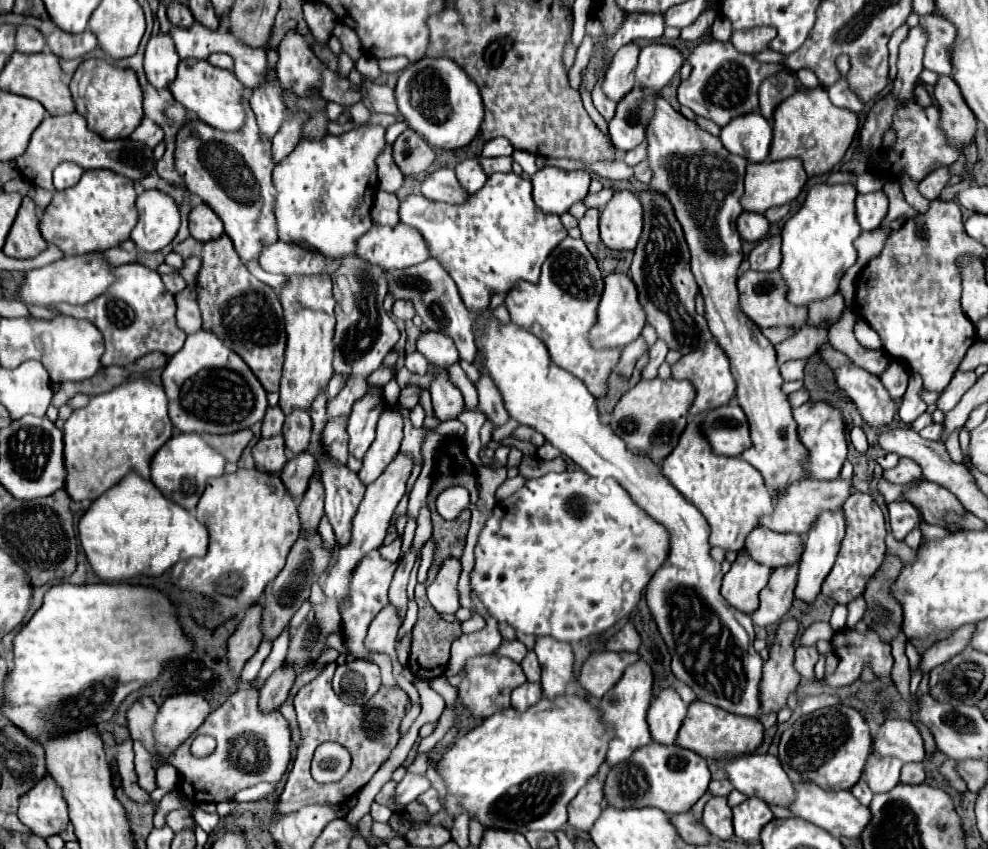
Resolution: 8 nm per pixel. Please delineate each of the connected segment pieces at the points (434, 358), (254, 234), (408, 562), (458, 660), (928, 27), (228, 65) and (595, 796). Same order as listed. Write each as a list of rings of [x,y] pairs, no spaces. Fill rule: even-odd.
[[[428,331],[418,339],[416,347],[430,363],[436,363],[440,367],[450,367],[458,363],[458,349],[452,339],[444,333]]]
[[[248,107],[246,125],[236,133],[218,131],[202,121],[184,125],[176,139],[176,169],[186,189],[198,195],[224,223],[226,235],[232,239],[242,261],[258,261],[260,251],[268,243],[276,243],[274,219],[274,187],[272,187],[272,153],[270,143],[260,141],[254,113]]]
[[[410,549],[410,553],[404,557],[404,561],[398,565],[396,573],[394,573],[394,579],[392,579],[392,585],[390,585],[390,593],[388,593],[388,599],[390,603],[396,607],[400,619],[406,617],[406,605],[408,605],[408,597],[406,597],[406,585],[408,585],[408,575],[414,567],[414,553]]]
[[[472,595],[472,601],[474,601],[476,609],[484,615],[486,627],[482,631],[478,631],[478,633],[460,635],[460,637],[454,640],[450,650],[450,663],[448,663],[448,673],[450,675],[458,675],[460,669],[464,667],[464,661],[466,659],[494,653],[502,645],[502,635],[498,631],[496,621],[484,611],[484,607],[474,599],[474,595]]]
[[[934,13],[922,15],[920,27],[924,27],[924,33],[928,33],[928,43],[924,47],[924,59],[922,59],[924,69],[930,69],[938,75],[950,75],[952,65],[950,65],[948,45],[954,41],[956,29]]]
[[[212,53],[210,57],[208,57],[208,63],[212,63],[212,65],[216,65],[216,67],[222,67],[222,69],[234,69],[234,61],[232,61],[232,57],[230,55],[226,55],[226,53]]]
[[[594,775],[568,805],[568,813],[570,813],[568,823],[576,831],[590,831],[602,813],[604,807],[602,803],[604,803],[604,781],[600,775]]]

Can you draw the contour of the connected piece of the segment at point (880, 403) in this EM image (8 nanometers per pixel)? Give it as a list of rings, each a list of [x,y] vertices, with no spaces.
[[[848,363],[834,369],[834,377],[836,385],[856,403],[858,413],[868,425],[884,427],[892,423],[896,403],[876,375],[864,371],[856,363]]]

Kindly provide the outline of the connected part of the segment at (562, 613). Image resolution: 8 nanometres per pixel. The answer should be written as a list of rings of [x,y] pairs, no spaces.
[[[562,471],[562,473],[546,473],[538,479],[528,479],[528,485],[524,485],[522,489],[518,489],[514,495],[510,495],[508,499],[500,501],[492,515],[488,517],[488,521],[484,523],[484,529],[478,535],[478,543],[474,547],[474,567],[470,571],[470,589],[472,593],[482,601],[482,605],[486,607],[486,611],[498,621],[498,623],[506,623],[510,627],[514,627],[520,633],[530,633],[534,637],[554,637],[560,639],[564,643],[572,643],[572,641],[582,641],[586,637],[592,635],[600,635],[604,631],[608,631],[610,627],[614,627],[622,617],[630,615],[640,597],[642,591],[646,589],[648,581],[652,579],[652,575],[656,573],[656,569],[666,561],[668,555],[668,531],[656,523],[652,517],[646,515],[646,511],[642,511],[632,497],[614,481],[614,479],[606,479],[600,481],[596,477],[590,477],[584,471]]]

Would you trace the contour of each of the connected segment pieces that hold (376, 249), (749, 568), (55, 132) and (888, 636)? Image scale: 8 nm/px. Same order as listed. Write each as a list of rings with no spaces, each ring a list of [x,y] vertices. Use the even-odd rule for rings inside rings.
[[[398,223],[396,227],[374,225],[356,241],[356,251],[352,251],[352,255],[382,267],[384,271],[406,269],[430,257],[422,235],[404,223]]]
[[[742,549],[722,581],[722,597],[736,609],[752,613],[758,607],[758,593],[766,587],[772,569],[756,563]]]
[[[80,113],[58,115],[58,117],[48,115],[34,131],[26,153],[16,159],[16,165],[18,165],[20,175],[30,185],[54,191],[52,171],[62,161],[72,161],[80,165],[82,169],[110,169],[132,179],[134,183],[138,183],[140,179],[144,179],[144,175],[150,175],[156,169],[152,147],[144,147],[144,143],[136,143],[132,139],[116,139],[116,141],[102,139],[94,131],[86,129],[86,119]]]
[[[888,557],[882,569],[872,577],[866,585],[862,597],[866,599],[864,623],[880,637],[884,643],[892,643],[902,631],[902,607],[890,595],[890,585],[894,583],[902,561],[896,557]]]

